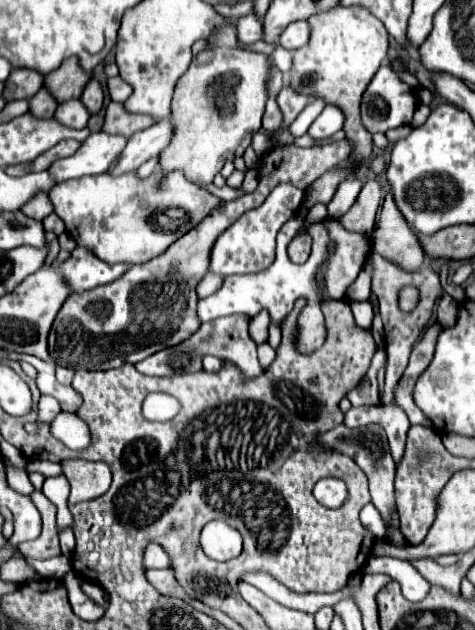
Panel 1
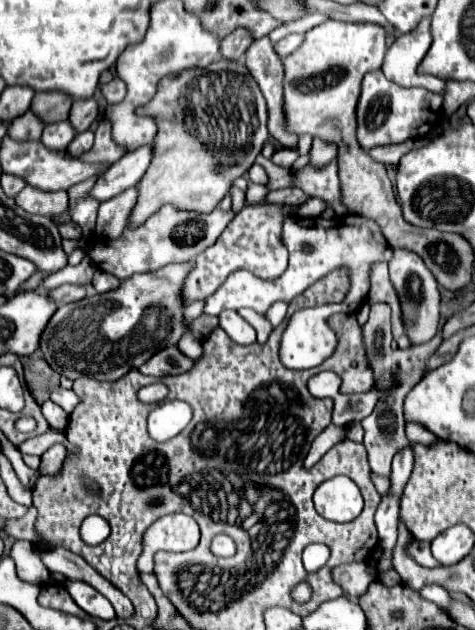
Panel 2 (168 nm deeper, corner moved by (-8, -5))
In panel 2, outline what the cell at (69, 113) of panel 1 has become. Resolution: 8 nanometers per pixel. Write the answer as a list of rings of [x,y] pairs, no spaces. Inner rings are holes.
[[[65,120],[59,124],[47,124],[43,128],[41,142],[49,150],[67,150],[67,146],[73,138],[75,138],[75,130],[71,130],[71,124]]]

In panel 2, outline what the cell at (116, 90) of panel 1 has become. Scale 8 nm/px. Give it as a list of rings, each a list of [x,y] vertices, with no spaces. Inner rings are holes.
[[[113,78],[109,84],[103,84],[101,86],[101,94],[105,96],[107,104],[117,104],[119,100],[123,100],[123,94],[125,94],[125,86],[119,78]]]

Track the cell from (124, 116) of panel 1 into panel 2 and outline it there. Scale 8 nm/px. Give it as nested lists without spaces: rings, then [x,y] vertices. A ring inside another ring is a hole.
[[[101,120],[99,128],[95,130],[95,144],[89,152],[85,152],[83,156],[79,156],[77,160],[81,162],[89,162],[89,164],[113,164],[123,156],[123,148],[119,148],[113,140],[111,140],[111,126]]]

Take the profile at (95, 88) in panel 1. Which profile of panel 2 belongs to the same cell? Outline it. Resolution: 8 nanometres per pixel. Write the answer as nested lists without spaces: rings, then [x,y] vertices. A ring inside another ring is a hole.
[[[93,98],[89,100],[77,100],[71,106],[71,114],[69,114],[69,122],[75,128],[75,132],[85,132],[91,122],[97,118],[97,102]]]

